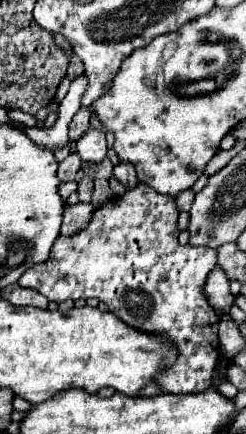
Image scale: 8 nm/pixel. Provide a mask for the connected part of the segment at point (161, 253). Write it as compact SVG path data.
M140 183L138 187L126 191L122 197L110 199L106 205L98 207L92 215L92 221L80 233L70 237L60 235L50 251L50 259L28 269L20 277L22 287L32 287L48 297L48 301L62 303L66 299L88 299L96 297L108 305L108 309L120 317L126 325L150 331L164 333L178 349L178 361L162 371L156 381L164 393L198 393L210 387L214 367L220 359L218 353L218 333L216 323L220 317L210 307L204 297L204 281L210 269L216 265L216 251L210 247L192 247L178 243L178 207L172 195L158 193L150 185Z

